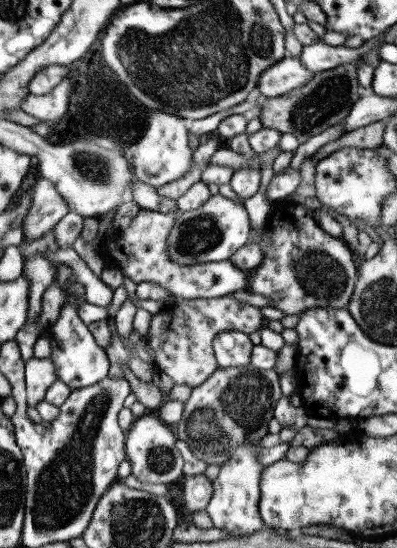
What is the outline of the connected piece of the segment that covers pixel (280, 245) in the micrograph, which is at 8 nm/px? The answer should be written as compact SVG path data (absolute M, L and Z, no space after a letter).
M283 199L272 204L274 211L264 223L265 233L258 240L262 261L254 267L247 290L270 300L270 307L284 315L300 315L311 308L345 309L357 278L358 256L341 238L334 238L318 227L314 209Z

